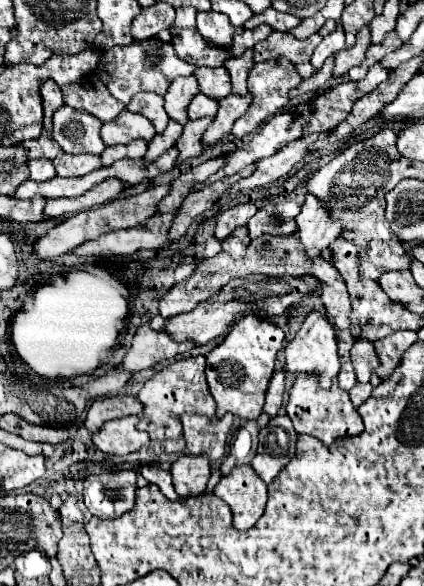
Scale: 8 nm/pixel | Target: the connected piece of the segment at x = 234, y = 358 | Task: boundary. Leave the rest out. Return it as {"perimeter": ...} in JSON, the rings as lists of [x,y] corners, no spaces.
{"perimeter":[[[244,315],[234,323],[226,339],[206,355],[206,379],[210,393],[218,405],[218,417],[232,413],[240,419],[258,419],[282,343],[284,331],[280,327],[256,315]]]}

